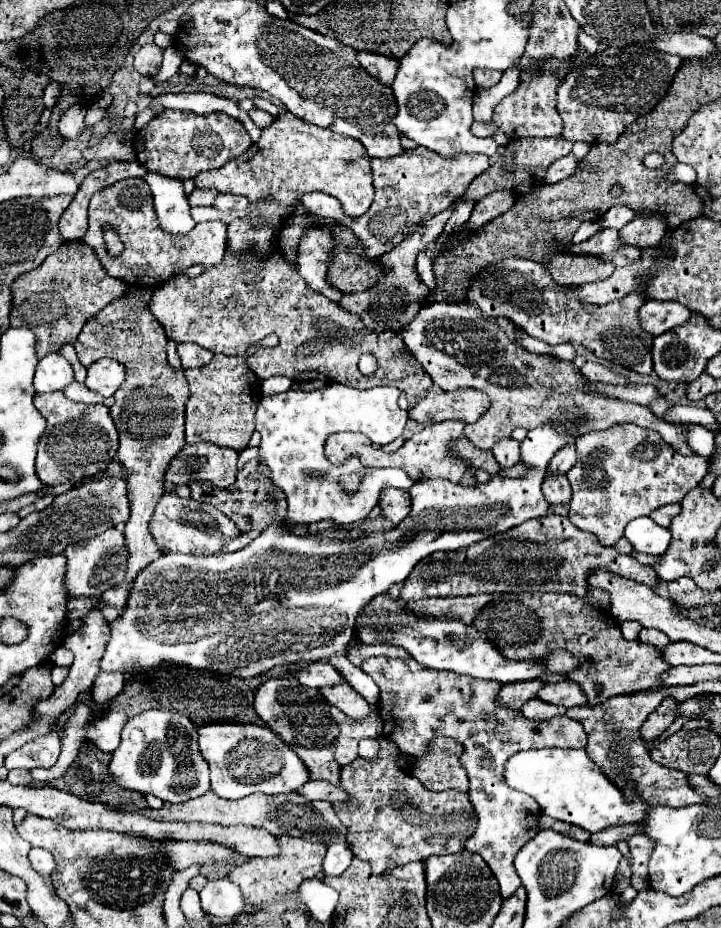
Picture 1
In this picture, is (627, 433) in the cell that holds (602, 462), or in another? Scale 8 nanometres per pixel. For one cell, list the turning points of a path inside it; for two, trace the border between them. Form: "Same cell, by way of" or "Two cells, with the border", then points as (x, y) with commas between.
Same cell, by way of (621, 454)

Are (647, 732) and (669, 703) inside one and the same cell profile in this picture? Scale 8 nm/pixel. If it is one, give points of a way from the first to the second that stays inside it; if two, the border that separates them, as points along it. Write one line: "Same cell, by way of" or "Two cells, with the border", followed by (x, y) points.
Same cell, by way of (667, 720)

